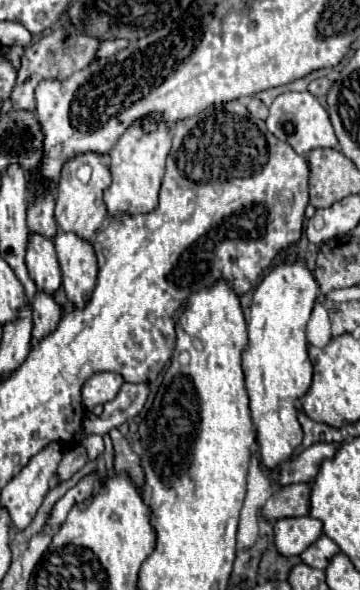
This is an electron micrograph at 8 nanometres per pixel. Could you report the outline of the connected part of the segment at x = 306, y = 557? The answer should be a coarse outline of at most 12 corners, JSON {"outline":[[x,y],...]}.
{"outline":[[325,535],[301,553],[301,561],[325,569],[339,547]]}

